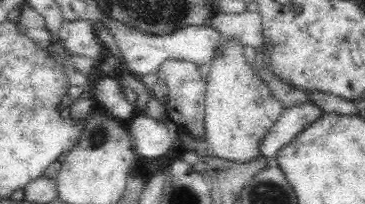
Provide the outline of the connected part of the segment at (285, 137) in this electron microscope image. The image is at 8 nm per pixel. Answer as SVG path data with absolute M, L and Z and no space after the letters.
M304 103L288 107L277 118L271 129L265 133L265 137L259 141L259 153L263 156L268 165L275 164L277 152L289 145L308 125L322 116L321 108L315 104Z

